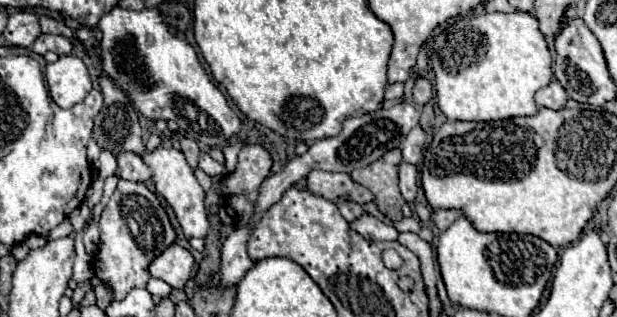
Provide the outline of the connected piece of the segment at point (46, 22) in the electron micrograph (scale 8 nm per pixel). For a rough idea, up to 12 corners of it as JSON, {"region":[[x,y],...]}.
{"region":[[50,16],[40,18],[42,34],[72,36],[64,22]]}

